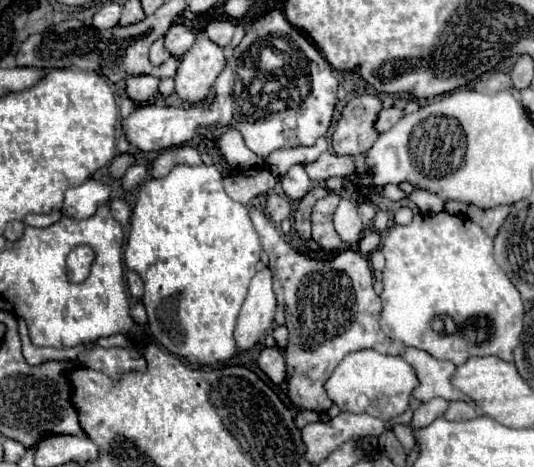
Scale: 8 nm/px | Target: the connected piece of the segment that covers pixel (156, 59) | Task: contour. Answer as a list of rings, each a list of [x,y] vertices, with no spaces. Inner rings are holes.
[[[162,39],[154,41],[154,45],[150,47],[150,61],[152,61],[152,65],[162,65],[168,57],[170,57],[170,53],[166,51],[164,41]]]

